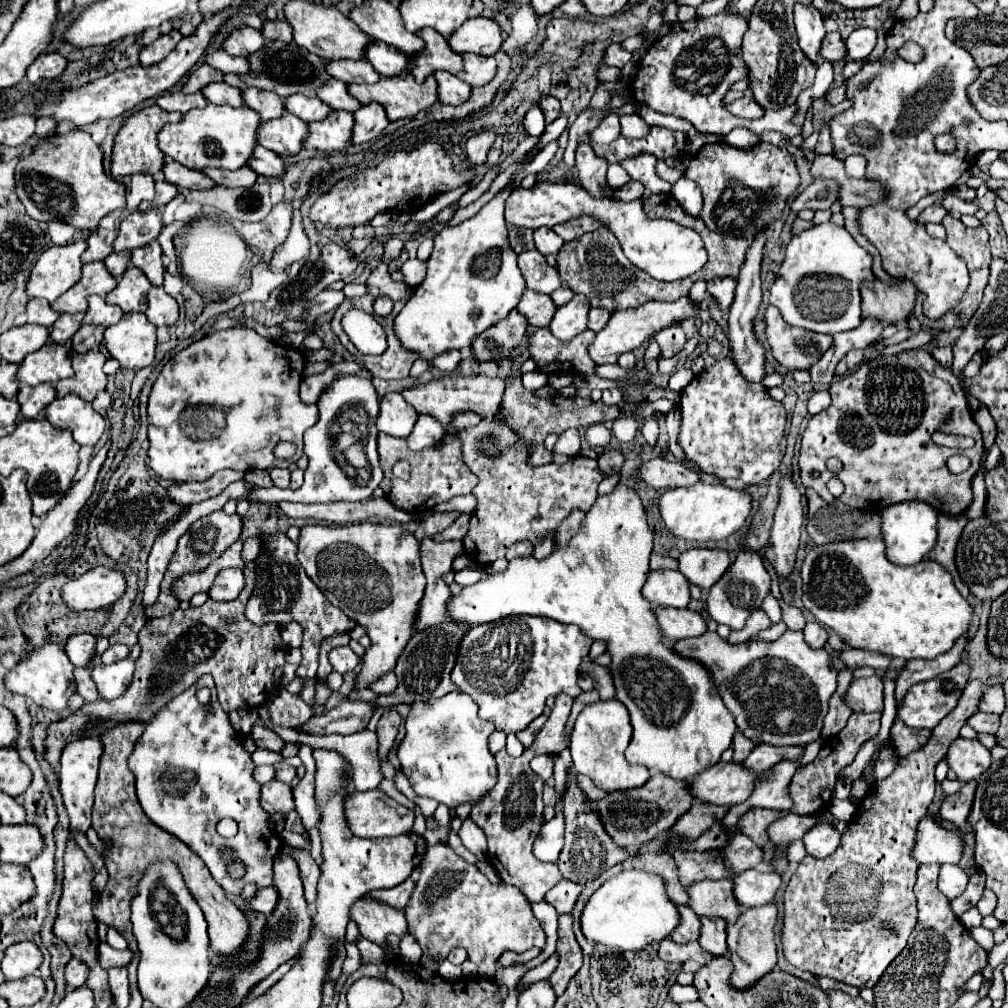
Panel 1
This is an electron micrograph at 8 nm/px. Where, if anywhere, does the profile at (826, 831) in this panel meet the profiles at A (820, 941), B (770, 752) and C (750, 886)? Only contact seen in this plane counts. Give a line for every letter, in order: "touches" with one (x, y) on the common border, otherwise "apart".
A: touches (828, 854)
B: apart
C: apart

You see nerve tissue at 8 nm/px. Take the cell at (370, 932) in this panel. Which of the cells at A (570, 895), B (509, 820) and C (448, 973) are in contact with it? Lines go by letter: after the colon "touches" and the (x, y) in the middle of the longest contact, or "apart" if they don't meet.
A: apart
B: apart
C: apart

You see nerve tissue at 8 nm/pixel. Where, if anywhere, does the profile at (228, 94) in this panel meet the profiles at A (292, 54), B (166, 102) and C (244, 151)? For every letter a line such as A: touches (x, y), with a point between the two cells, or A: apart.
A: touches (231, 85)
B: touches (204, 96)
C: touches (226, 104)

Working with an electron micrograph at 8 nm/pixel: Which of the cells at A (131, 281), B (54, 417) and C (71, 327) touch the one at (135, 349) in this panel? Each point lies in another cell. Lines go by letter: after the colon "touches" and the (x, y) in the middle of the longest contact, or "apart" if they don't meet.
A: touches (134, 311)
B: apart
C: apart

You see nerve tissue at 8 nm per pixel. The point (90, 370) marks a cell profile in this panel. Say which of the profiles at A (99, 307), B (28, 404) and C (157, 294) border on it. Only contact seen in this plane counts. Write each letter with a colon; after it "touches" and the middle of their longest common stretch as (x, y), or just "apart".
A: apart
B: touches (55, 391)
C: apart

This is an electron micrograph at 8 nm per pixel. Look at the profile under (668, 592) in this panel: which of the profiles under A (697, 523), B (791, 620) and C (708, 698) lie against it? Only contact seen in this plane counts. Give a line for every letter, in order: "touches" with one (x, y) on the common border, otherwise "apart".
A: apart
B: apart
C: touches (641, 591)

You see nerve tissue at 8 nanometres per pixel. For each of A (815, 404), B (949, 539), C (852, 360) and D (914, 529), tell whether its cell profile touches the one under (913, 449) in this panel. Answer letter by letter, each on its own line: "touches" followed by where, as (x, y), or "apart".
A: touches (830, 398)
B: touches (950, 514)
C: touches (850, 370)
D: touches (912, 500)

